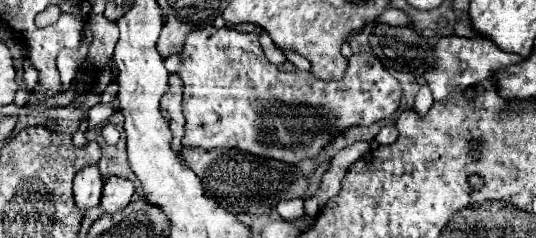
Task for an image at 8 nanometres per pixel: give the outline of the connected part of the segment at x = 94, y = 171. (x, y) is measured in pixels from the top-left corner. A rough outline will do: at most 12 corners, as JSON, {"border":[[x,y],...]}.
{"border":[[96,164],[74,178],[80,210],[100,204],[104,180]]}

